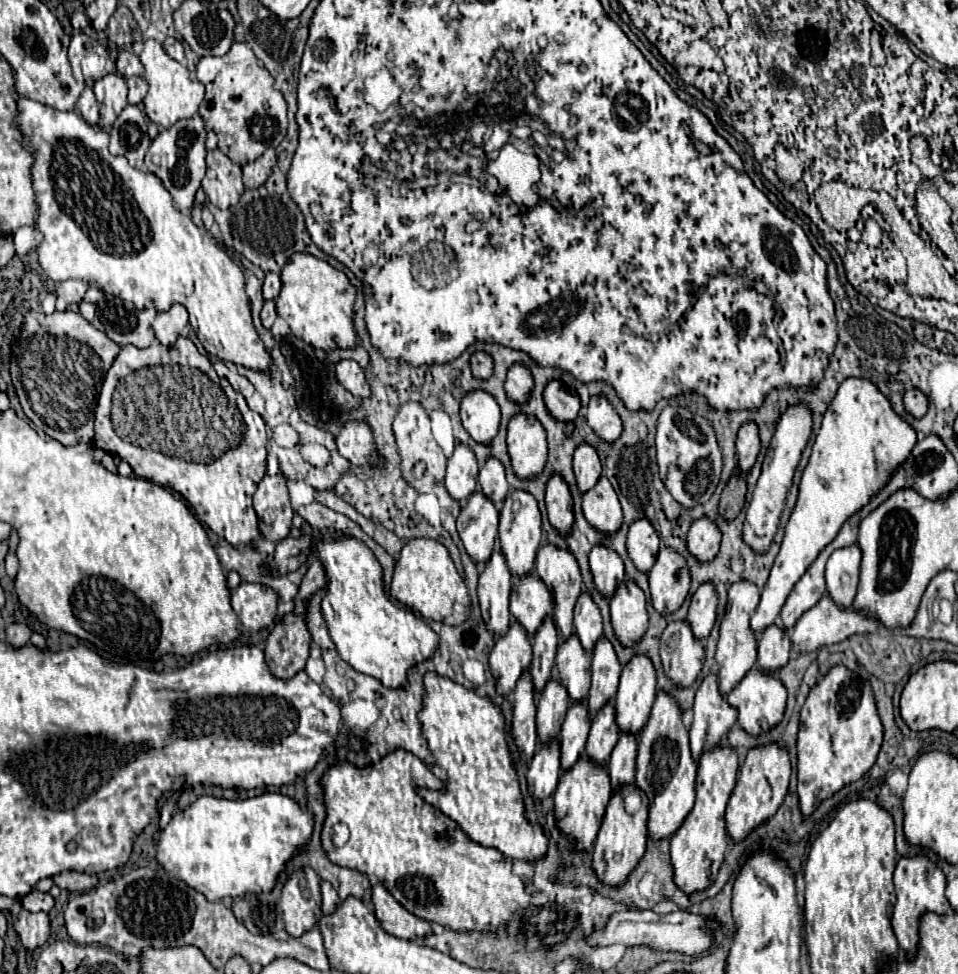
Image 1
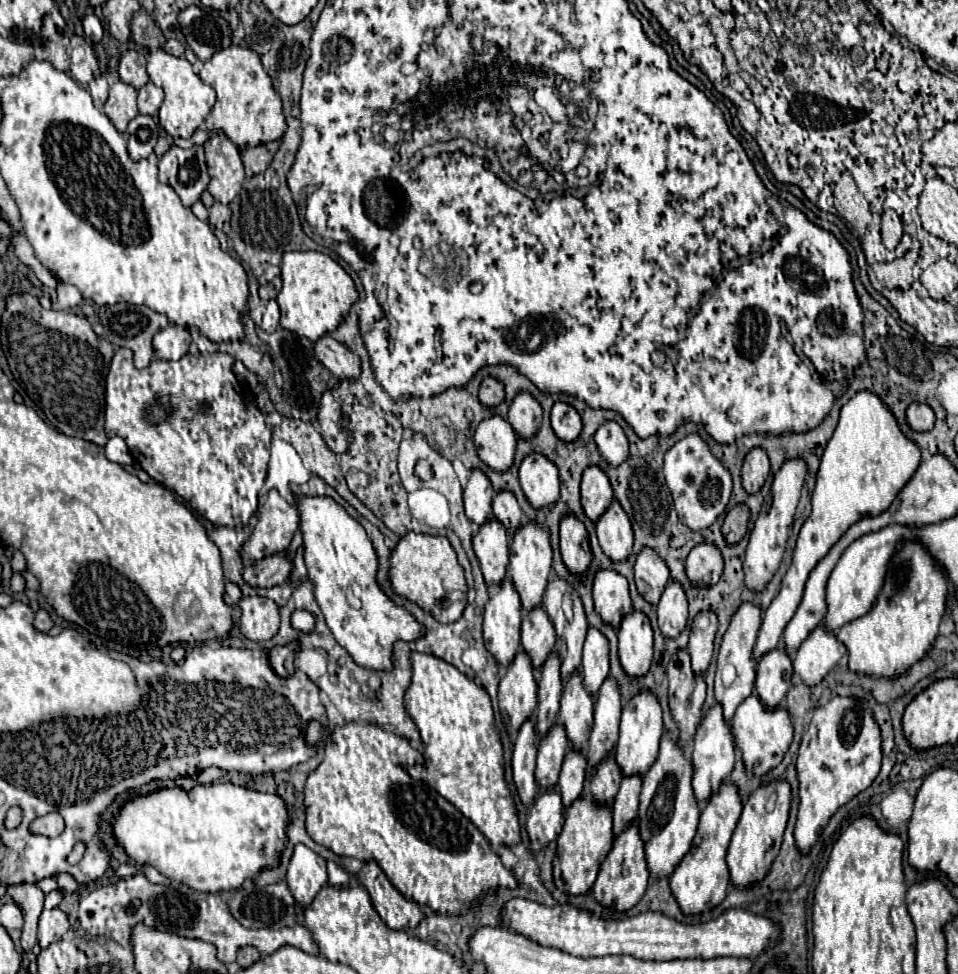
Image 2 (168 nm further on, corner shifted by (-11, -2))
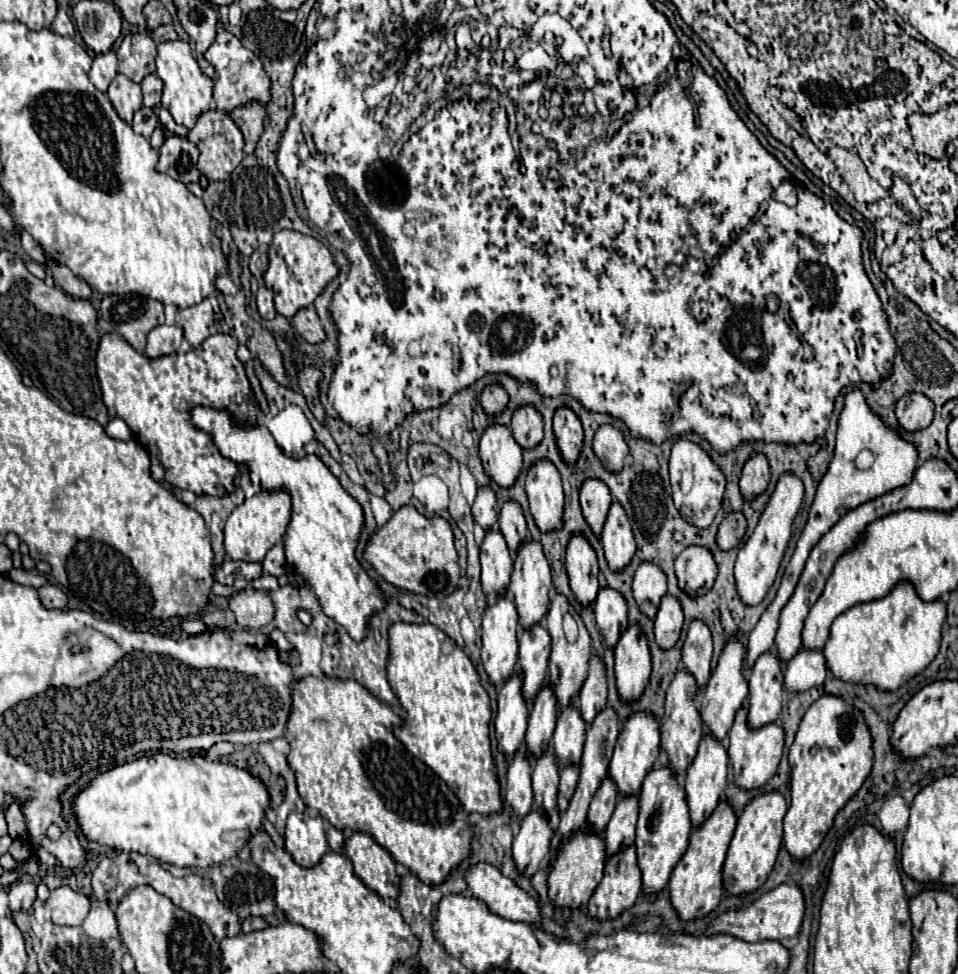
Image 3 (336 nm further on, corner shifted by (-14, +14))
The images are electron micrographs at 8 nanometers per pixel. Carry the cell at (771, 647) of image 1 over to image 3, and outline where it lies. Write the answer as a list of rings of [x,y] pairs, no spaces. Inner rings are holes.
[[[774,650],[762,654],[750,672],[748,724],[760,728],[778,720],[784,696],[784,664]]]

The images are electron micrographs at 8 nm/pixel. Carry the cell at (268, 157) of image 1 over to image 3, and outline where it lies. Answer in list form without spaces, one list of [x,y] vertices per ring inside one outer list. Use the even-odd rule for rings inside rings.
[[[252,104],[252,106],[244,106],[244,108],[236,108],[236,112],[230,112],[232,120],[236,118],[236,126],[242,130],[244,134],[244,152],[250,156],[264,132],[264,126],[268,122],[268,112],[264,106],[260,104]]]

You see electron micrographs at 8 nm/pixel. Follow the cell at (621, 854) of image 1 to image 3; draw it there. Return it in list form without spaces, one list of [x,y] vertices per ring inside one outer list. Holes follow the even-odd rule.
[[[636,846],[612,854],[604,866],[604,878],[588,902],[588,914],[594,918],[616,918],[630,908],[642,890],[642,870],[636,860]]]

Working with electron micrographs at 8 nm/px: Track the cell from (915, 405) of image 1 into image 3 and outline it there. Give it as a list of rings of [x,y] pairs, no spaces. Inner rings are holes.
[[[920,392],[904,394],[896,402],[896,418],[906,430],[922,430],[934,418],[934,404],[928,396]]]

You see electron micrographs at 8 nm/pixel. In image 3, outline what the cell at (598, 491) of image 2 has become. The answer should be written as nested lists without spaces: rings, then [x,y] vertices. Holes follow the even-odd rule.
[[[588,478],[582,484],[582,488],[580,488],[582,514],[596,536],[600,536],[600,532],[602,532],[610,504],[612,504],[612,494],[610,494],[610,488],[602,480]]]

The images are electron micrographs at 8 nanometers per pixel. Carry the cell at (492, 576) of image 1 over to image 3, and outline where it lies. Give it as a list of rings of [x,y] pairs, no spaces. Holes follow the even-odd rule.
[[[504,594],[494,606],[488,606],[482,618],[482,664],[490,680],[500,686],[516,668],[518,662],[518,612],[514,602]]]

